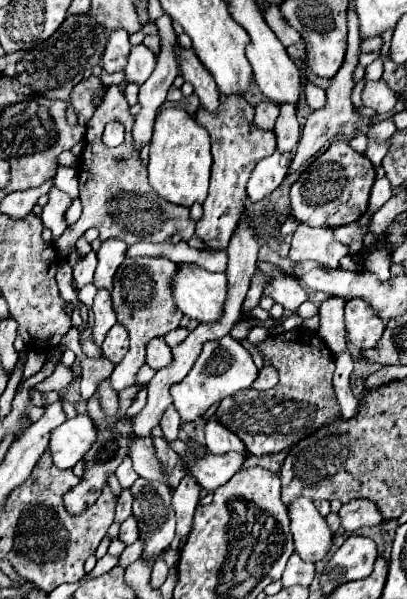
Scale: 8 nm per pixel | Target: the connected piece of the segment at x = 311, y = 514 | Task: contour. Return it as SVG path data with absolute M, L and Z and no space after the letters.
M298 498L292 502L292 506L288 506L288 514L296 554L306 562L320 562L332 548L332 532L326 518L320 516L308 498Z

